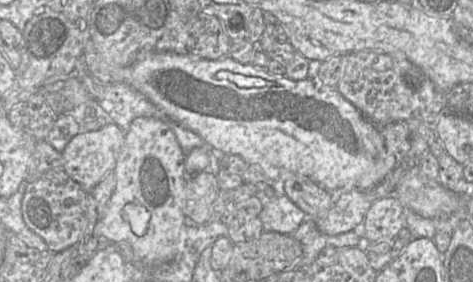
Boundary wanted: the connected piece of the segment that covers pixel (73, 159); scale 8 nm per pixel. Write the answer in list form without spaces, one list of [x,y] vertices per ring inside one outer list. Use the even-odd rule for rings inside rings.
[[[111,123],[95,131],[75,135],[61,153],[64,171],[85,192],[91,191],[108,172],[114,171],[125,133],[117,124]]]

